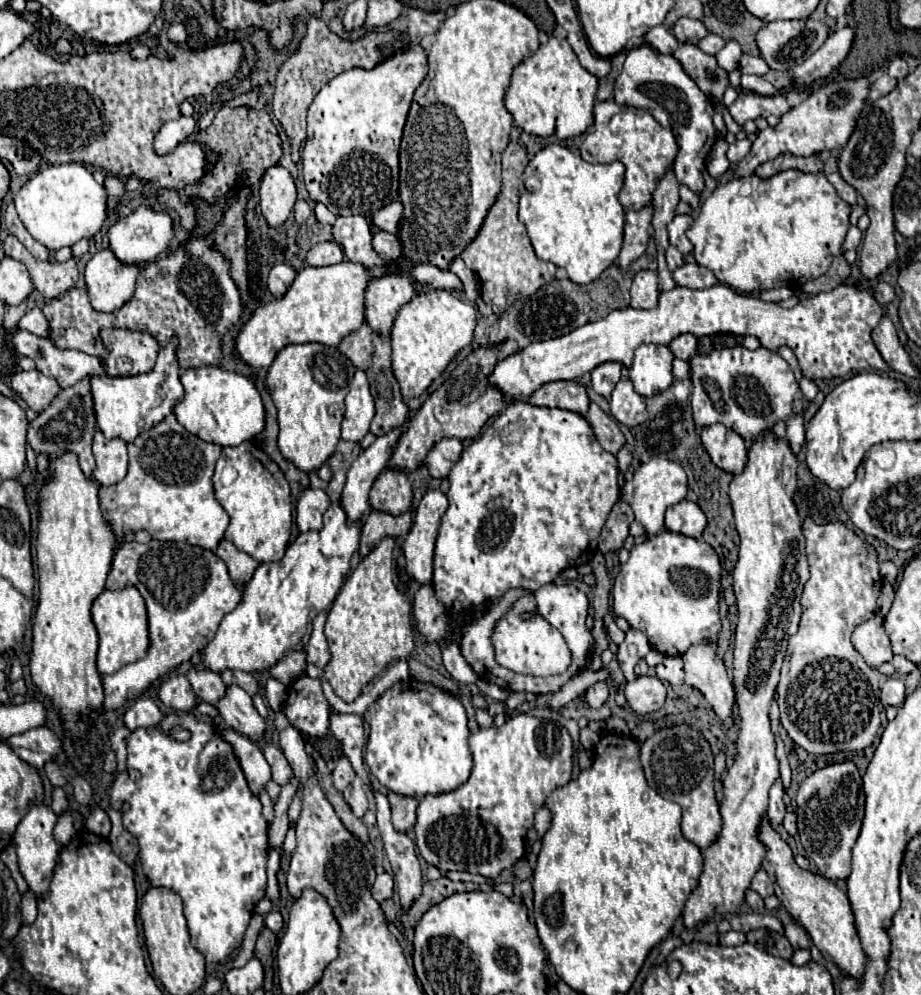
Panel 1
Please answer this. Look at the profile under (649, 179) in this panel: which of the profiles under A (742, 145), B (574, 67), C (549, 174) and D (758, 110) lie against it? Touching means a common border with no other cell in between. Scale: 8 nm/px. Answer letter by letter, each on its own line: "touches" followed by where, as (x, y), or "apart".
A: apart
B: touches (593, 116)
C: touches (609, 162)
D: apart

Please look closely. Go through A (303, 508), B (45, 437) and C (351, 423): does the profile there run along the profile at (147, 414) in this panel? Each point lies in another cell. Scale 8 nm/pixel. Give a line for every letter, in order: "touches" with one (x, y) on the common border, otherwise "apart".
A: apart
B: touches (92, 404)
C: apart

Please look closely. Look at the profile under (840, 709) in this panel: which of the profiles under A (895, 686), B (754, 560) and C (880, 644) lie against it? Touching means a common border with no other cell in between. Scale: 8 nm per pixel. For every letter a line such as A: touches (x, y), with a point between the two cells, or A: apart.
A: touches (879, 695)
B: touches (800, 605)
C: touches (856, 648)

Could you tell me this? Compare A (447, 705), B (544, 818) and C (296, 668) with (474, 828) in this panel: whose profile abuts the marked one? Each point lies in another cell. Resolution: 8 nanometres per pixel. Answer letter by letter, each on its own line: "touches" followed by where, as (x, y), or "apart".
A: touches (464, 782)
B: touches (534, 815)
C: apart

